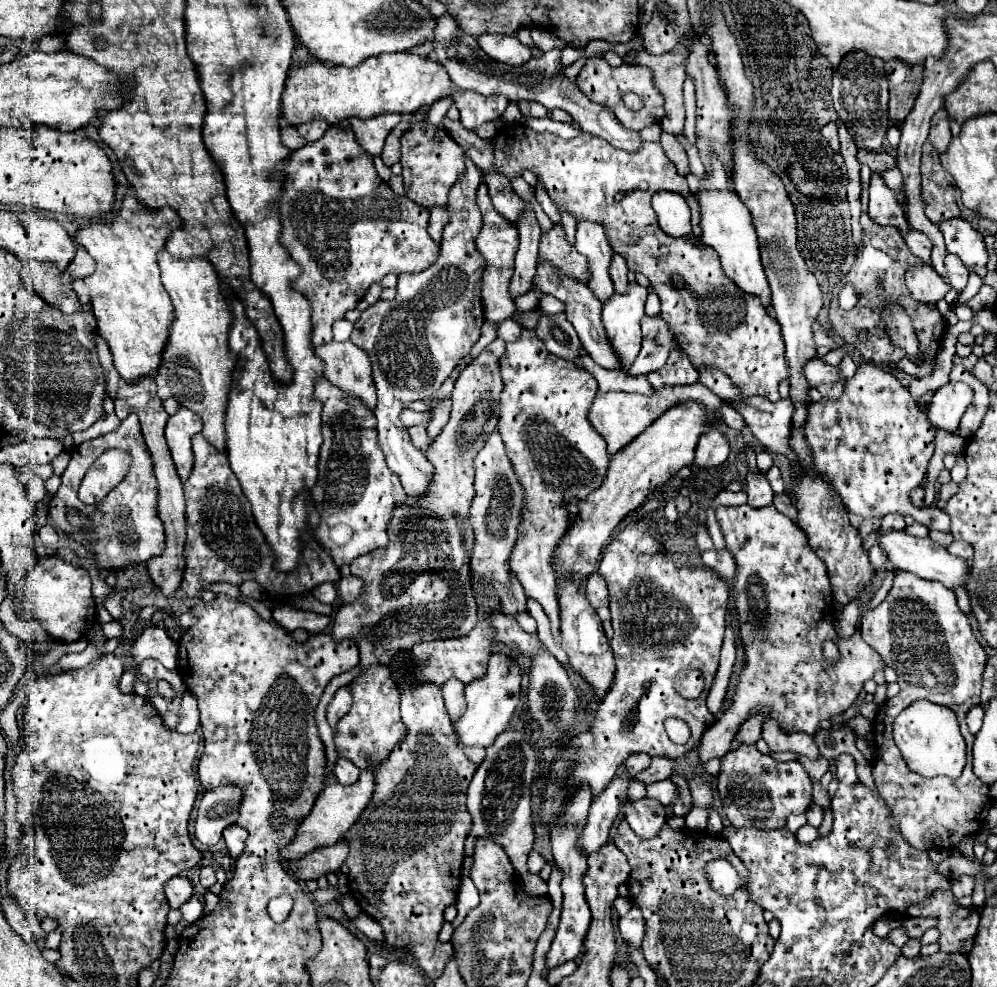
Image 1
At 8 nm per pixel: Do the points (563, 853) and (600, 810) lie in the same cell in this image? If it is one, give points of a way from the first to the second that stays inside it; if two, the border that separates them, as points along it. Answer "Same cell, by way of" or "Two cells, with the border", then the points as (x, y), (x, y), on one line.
Two cells, with the border (587, 857), (584, 853), (581, 853), (580, 849), (577, 849), (576, 842), (580, 839), (581, 831), (585, 828), (592, 798)

